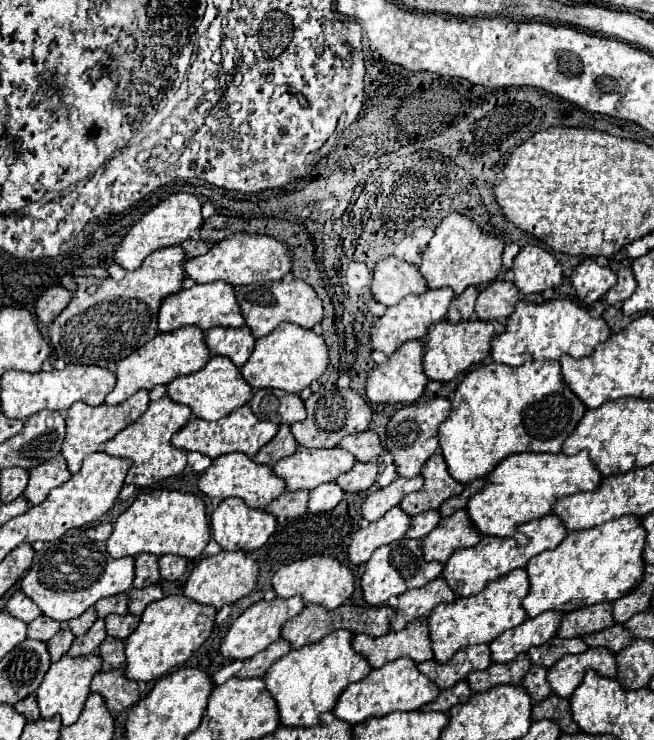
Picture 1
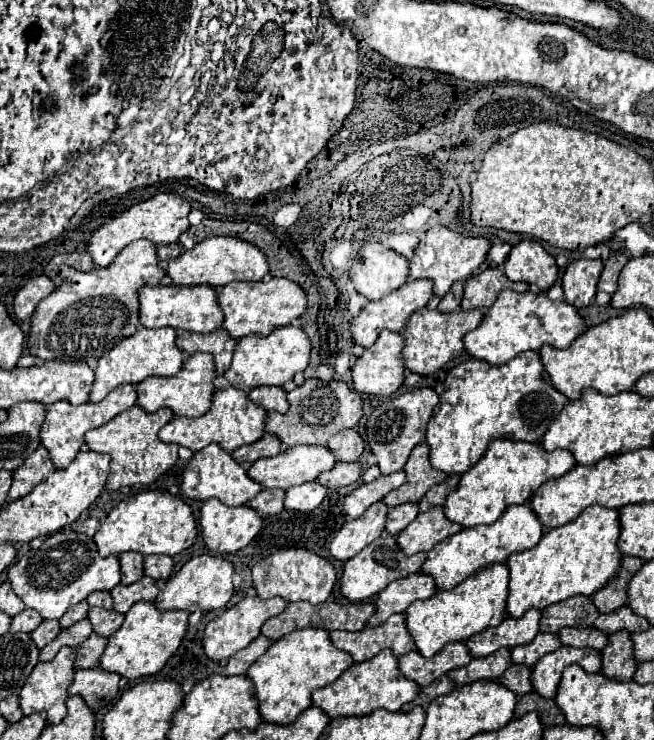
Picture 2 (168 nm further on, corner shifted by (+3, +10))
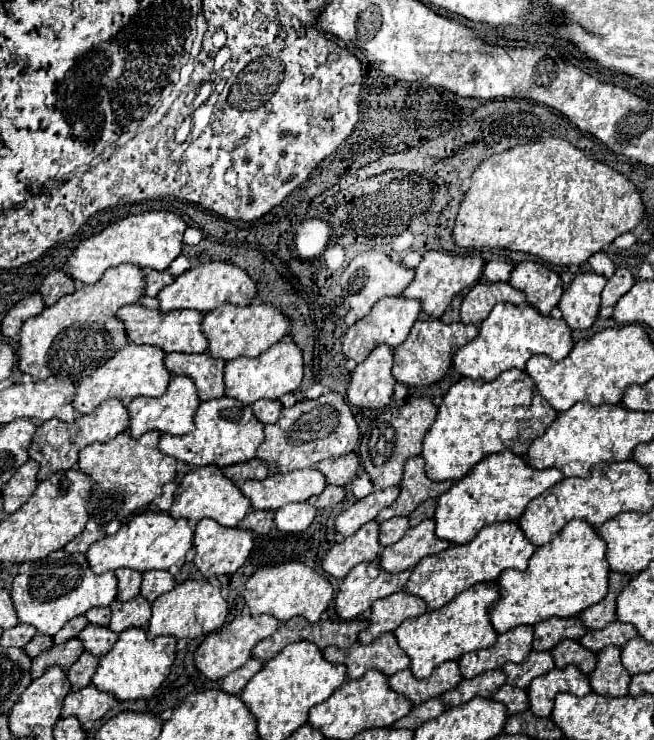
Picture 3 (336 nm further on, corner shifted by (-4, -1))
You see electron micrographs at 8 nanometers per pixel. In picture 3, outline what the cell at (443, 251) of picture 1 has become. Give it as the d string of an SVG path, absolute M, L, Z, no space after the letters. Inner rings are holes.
M427 251L423 255L423 261L415 269L415 279L409 283L409 287L403 291L403 297L407 299L417 299L421 302L422 311L429 317L441 317L449 301L463 289L469 289L475 285L475 281L481 277L483 271L483 259L481 257L461 257L461 255L451 255L443 251Z

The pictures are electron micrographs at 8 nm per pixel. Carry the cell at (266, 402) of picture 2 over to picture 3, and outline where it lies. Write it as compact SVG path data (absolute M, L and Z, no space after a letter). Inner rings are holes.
M255 401L253 405L251 405L251 409L253 409L253 413L255 413L255 417L263 423L263 425L267 425L267 423L275 423L277 419L279 419L279 413L281 413L281 409L283 409L283 405L279 403L279 401Z

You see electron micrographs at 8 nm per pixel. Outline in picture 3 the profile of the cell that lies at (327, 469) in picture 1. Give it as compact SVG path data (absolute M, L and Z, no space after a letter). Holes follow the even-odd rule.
M297 469L291 473L273 473L263 481L249 479L241 485L241 493L251 501L251 509L277 511L287 503L307 501L325 489L325 477L317 469Z

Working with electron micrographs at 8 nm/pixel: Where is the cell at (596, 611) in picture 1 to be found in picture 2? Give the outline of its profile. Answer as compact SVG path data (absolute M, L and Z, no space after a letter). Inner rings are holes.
M572 596L564 602L552 604L542 610L542 620L540 620L540 632L558 632L560 628L550 626L570 626L570 628L590 628L594 620L600 616L598 608L594 608L592 598L588 596Z

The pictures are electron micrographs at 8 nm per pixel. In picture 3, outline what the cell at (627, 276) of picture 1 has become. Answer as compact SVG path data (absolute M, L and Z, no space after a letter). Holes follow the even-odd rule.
M619 267L613 277L607 281L603 293L601 293L601 305L615 305L631 287L633 287L635 279L631 275L629 269Z

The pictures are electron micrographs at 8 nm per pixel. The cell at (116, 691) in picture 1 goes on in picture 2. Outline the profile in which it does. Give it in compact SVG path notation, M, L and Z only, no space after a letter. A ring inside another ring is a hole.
M90 668L90 670L76 670L74 684L70 686L70 694L80 694L86 704L98 712L114 702L118 694L120 676L106 672L104 668Z

